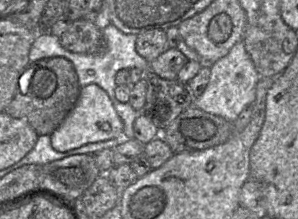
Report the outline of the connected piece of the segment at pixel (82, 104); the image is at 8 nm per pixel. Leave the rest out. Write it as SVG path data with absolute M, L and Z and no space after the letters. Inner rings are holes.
M96 84L81 88L79 98L61 125L51 134L52 147L58 152L66 152L88 143L122 138L124 123L115 110L107 92Z

